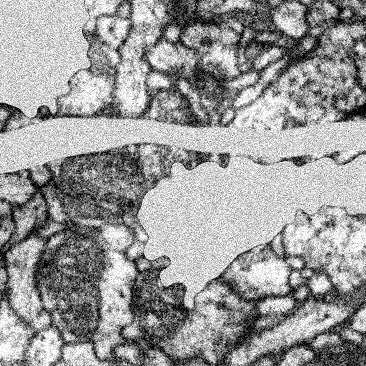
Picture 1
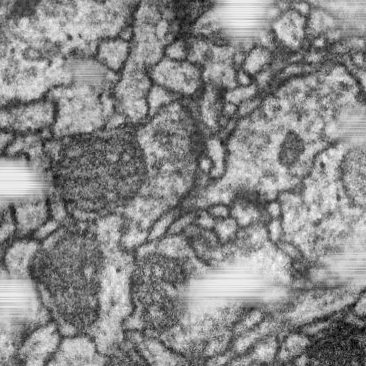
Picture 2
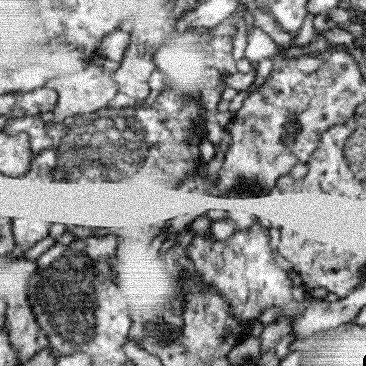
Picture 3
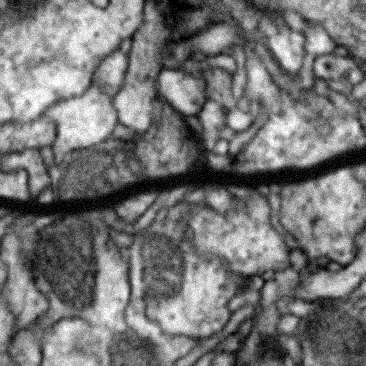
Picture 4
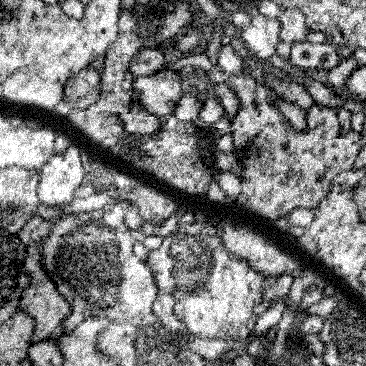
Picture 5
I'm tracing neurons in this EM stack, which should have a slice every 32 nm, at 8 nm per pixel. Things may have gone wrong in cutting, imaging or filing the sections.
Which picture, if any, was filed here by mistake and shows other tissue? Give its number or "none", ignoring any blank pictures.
none

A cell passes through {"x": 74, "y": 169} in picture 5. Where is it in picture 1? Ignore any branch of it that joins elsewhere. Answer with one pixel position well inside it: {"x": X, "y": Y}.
{"x": 33, "y": 215}

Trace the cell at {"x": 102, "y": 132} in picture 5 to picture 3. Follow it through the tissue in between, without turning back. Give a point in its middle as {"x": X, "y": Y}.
{"x": 83, "y": 92}

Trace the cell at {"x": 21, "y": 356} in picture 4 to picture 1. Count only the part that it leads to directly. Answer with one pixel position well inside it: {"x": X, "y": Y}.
{"x": 45, "y": 349}

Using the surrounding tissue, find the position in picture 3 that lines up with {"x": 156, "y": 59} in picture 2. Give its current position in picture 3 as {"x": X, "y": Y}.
{"x": 157, "y": 46}

